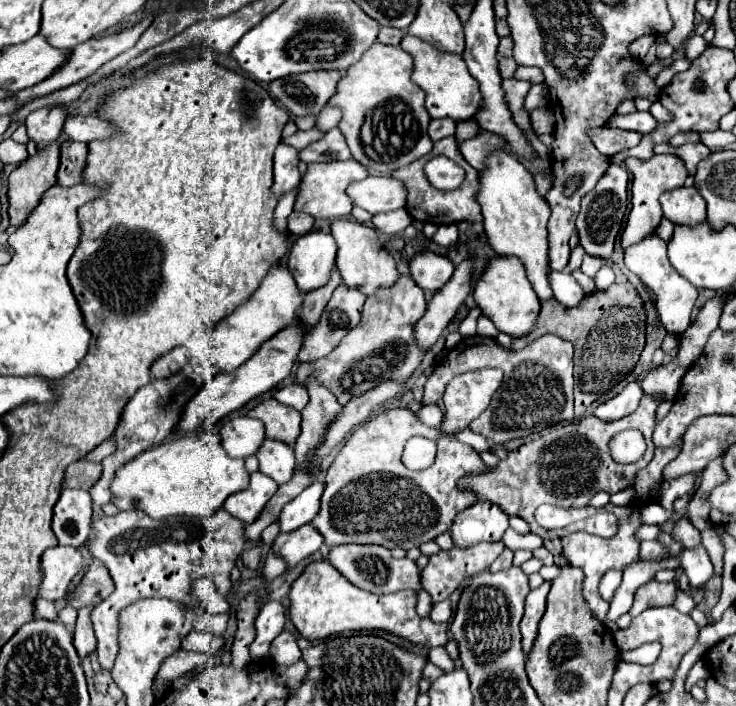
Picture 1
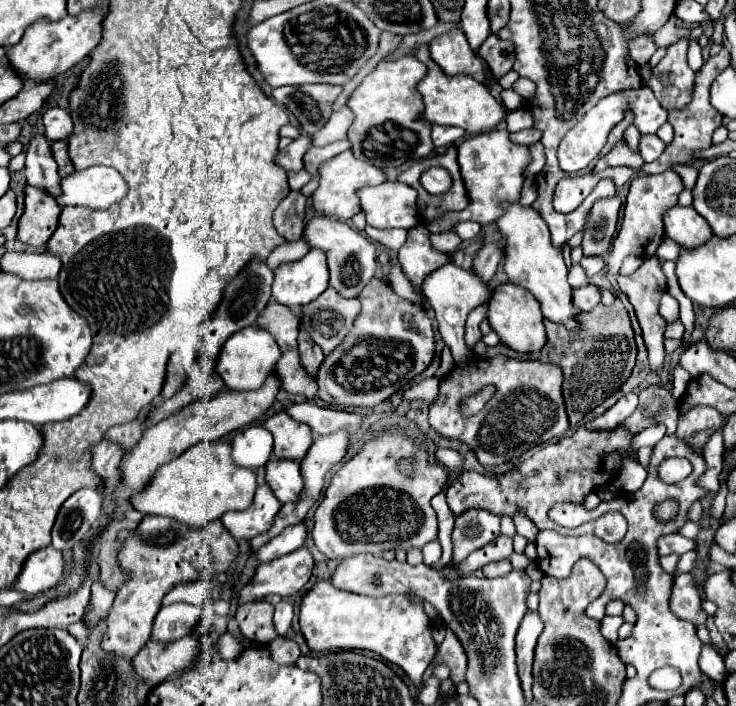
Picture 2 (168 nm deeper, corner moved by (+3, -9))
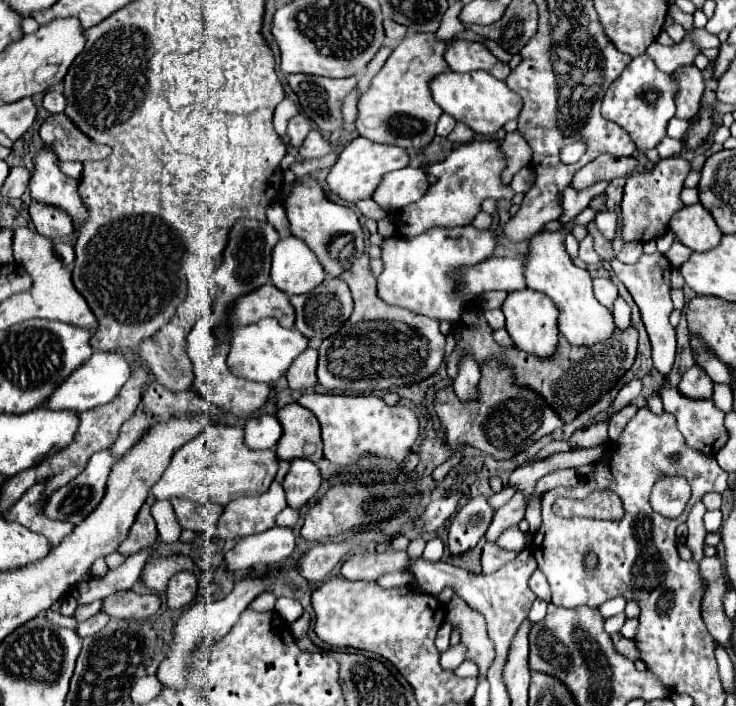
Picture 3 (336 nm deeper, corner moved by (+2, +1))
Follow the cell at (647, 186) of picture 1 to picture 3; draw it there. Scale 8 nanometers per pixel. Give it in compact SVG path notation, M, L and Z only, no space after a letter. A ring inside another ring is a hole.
M682 156L660 160L648 172L634 172L628 176L622 198L622 236L626 242L648 242L662 236L668 230L668 222L672 214L676 214L684 204L680 200L680 192L684 188L684 180L690 172L690 162Z

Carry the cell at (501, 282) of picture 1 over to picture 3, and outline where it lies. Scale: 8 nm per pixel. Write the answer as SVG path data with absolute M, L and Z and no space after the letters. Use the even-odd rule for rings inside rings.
M518 290L518 292L510 292L502 312L506 316L506 330L510 334L510 338L514 340L514 346L526 354L538 356L538 358L548 358L550 354L554 354L556 346L558 346L558 338L560 338L560 330L558 330L558 308L554 306L554 302L548 298L548 304L544 304L544 294L536 292L536 290Z

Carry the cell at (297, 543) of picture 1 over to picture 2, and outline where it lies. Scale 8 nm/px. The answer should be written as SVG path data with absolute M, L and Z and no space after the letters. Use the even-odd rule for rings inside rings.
M305 546L269 564L259 564L251 584L239 590L239 604L247 600L261 600L267 594L279 594L281 598L293 596L309 582L311 570L313 556Z

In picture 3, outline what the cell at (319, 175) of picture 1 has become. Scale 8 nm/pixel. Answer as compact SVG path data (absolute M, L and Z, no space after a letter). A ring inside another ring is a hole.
M358 136L352 142L348 142L344 146L344 150L338 154L338 160L332 166L332 170L330 170L326 180L328 180L330 190L336 192L342 200L358 202L358 200L364 200L364 198L372 198L374 190L378 188L378 184L382 182L386 172L404 168L404 166L408 166L408 162L410 162L408 152L402 150L400 146L376 144L376 142L370 142L368 138Z

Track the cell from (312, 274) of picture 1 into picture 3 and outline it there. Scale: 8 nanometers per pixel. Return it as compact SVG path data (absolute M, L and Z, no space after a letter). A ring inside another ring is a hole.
M286 234L274 246L270 278L278 290L288 296L306 294L314 290L324 276L326 272L322 270L316 254L300 238Z

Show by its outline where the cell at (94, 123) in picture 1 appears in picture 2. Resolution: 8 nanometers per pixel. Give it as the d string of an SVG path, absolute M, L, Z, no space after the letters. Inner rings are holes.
M49 108L43 114L43 124L45 124L45 136L55 142L55 140L69 140L73 136L73 122L67 110L61 108Z

